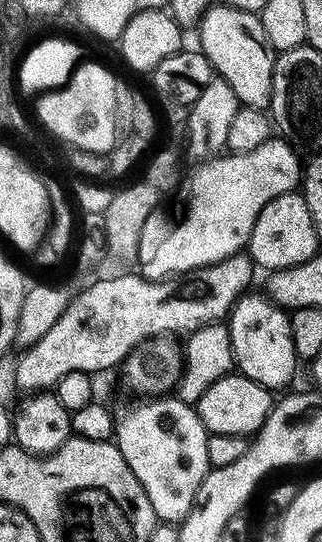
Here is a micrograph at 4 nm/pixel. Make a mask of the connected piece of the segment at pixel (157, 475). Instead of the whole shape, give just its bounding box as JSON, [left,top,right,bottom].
[114,395,211,525]

